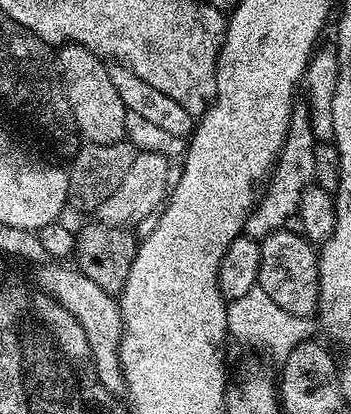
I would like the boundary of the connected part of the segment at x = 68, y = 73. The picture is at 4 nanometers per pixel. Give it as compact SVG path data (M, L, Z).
M74 42L64 43L56 51L57 69L61 72L61 85L65 87L65 98L71 104L78 135L85 142L115 144L126 141L125 105L119 100L115 84L111 84L109 66L98 54Z

